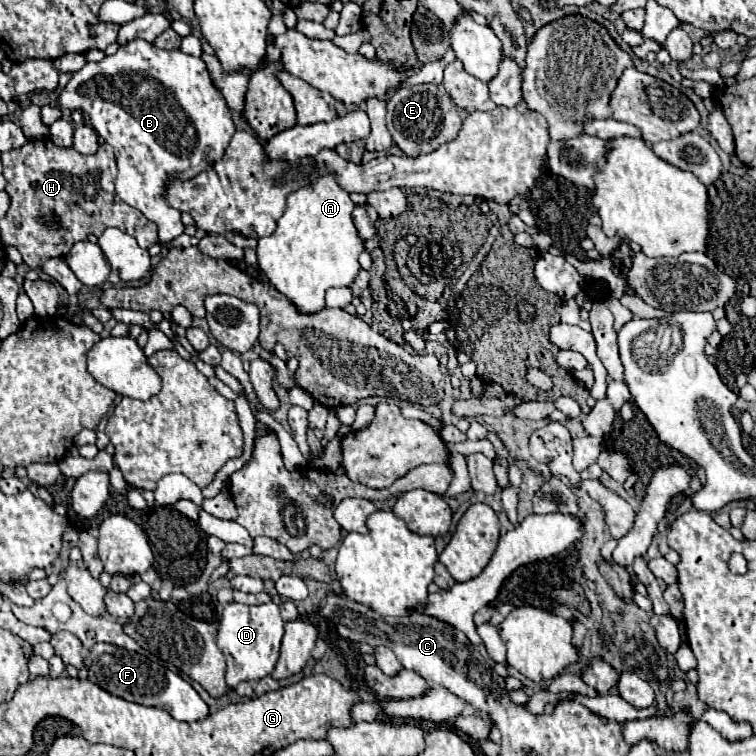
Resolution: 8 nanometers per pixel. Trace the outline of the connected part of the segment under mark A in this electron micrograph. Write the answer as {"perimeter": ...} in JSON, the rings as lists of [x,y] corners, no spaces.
{"perimeter":[[[325,175],[325,177],[319,177],[315,185],[305,185],[303,189],[291,193],[287,197],[287,211],[277,221],[275,233],[269,239],[267,237],[259,239],[257,263],[261,271],[267,275],[269,283],[295,305],[299,313],[323,311],[327,307],[325,305],[327,289],[349,287],[355,281],[361,269],[357,257],[363,251],[363,241],[357,235],[357,229],[351,219],[351,211],[353,211],[353,201],[349,193],[343,191],[331,175]]]}

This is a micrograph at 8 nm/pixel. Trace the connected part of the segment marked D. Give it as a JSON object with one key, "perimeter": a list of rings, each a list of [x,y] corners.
{"perimeter":[[[227,603],[219,621],[219,633],[217,633],[217,647],[225,655],[227,671],[225,671],[225,683],[229,689],[235,689],[241,681],[253,681],[261,679],[265,675],[271,675],[275,669],[275,663],[279,659],[279,645],[283,637],[283,625],[285,621],[279,615],[279,607],[275,603],[251,607],[243,603]]]}

